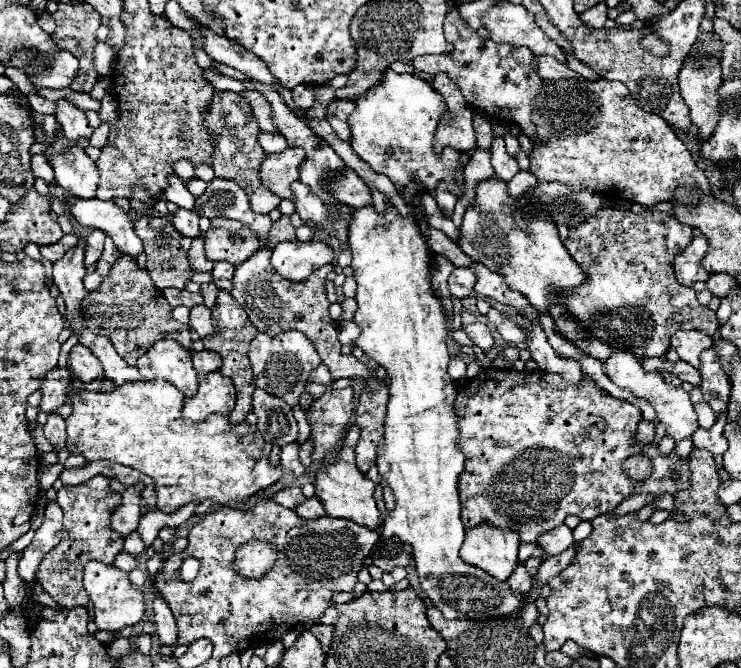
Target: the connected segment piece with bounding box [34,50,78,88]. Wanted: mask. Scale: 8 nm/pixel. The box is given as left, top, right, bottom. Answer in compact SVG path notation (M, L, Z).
M62 50L56 56L56 62L52 64L52 74L36 78L34 84L36 88L68 88L76 78L76 72L78 72L78 60Z

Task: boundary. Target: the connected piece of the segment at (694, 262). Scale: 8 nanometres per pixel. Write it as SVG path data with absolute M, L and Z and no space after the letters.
M698 236L692 240L692 244L680 254L674 262L674 274L676 280L684 286L692 286L698 280L708 280L710 274L702 266L702 258L708 254L708 240L706 236Z

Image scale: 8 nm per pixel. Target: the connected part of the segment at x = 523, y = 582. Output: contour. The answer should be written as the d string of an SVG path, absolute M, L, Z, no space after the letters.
M522 562L516 566L516 570L510 574L510 578L506 582L512 586L512 590L518 590L522 594L526 594L532 588L532 576L528 574L528 570L524 568Z

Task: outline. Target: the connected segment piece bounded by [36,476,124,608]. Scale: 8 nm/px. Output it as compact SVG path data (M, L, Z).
M94 476L84 484L64 486L58 492L58 504L64 512L62 540L42 558L36 580L54 600L58 600L62 608L74 608L80 604L88 604L90 600L86 592L74 592L74 586L82 584L82 570L86 562L100 560L114 564L116 554L122 552L124 538L110 528L110 514L120 504L120 494L110 490L110 480L106 476Z

